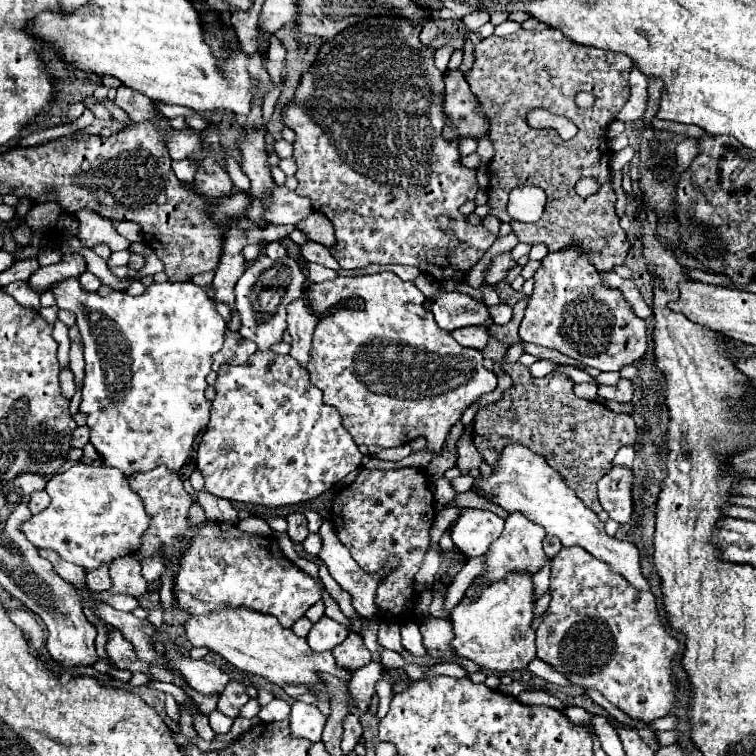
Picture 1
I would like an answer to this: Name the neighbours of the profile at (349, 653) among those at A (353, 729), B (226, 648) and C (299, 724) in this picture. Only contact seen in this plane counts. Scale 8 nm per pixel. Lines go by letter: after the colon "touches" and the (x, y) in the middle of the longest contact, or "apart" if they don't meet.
A: apart
B: touches (340, 664)
C: apart

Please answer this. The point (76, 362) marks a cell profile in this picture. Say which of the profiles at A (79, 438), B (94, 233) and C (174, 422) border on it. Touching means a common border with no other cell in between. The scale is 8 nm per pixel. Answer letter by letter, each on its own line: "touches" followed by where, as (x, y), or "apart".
A: apart
B: apart
C: touches (82, 354)

